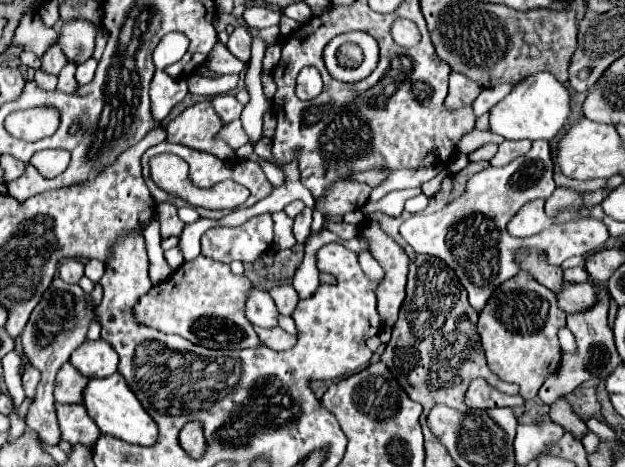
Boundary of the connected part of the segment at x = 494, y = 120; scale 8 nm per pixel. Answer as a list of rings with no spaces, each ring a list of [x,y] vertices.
[[[538,73],[522,79],[508,97],[490,109],[490,131],[504,139],[554,139],[570,119],[570,91],[552,73]]]

